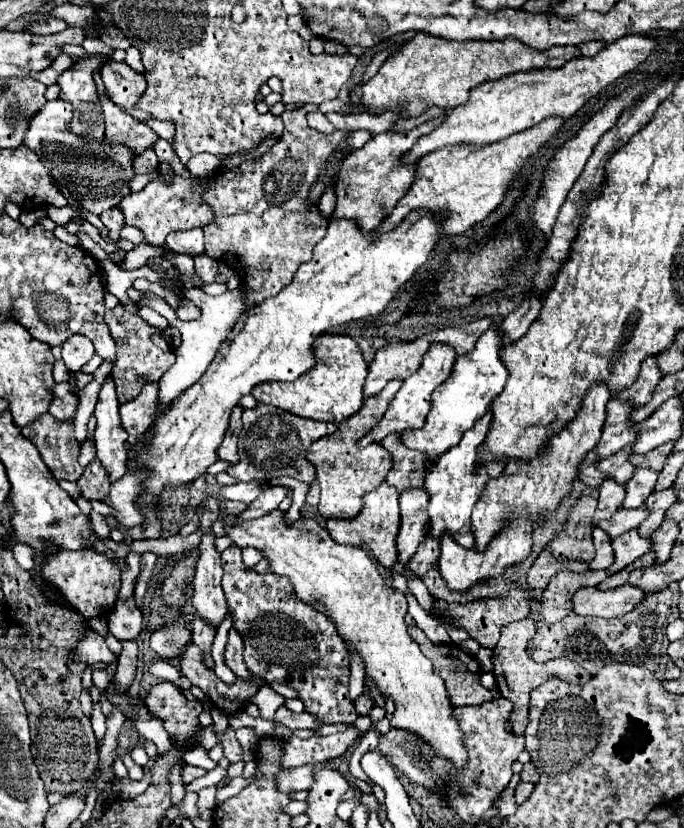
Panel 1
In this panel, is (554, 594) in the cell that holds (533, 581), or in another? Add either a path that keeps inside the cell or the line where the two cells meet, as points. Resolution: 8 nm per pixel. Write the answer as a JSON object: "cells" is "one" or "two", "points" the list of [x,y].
{"cells":"two","points":[[542,594],[543,591],[547,588],[549,581],[558,572],[568,571],[581,574],[587,572],[589,569]]}

